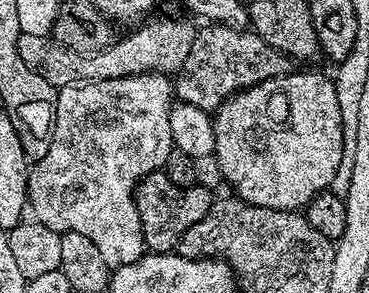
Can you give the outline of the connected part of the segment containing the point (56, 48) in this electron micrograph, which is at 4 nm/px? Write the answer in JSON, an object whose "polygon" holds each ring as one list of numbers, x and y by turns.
{"polygon":[[186,17,187,19,153,18,131,29,134,31,127,38,119,37,108,48,96,52,66,50,54,41,53,37,23,33,18,41,20,60,24,60,24,64,28,64,32,72,44,76,44,80,48,80,48,84,56,88,70,88,75,84,103,82,137,74,177,75,178,70,184,68,184,59,188,56,188,52,192,52,192,40,196,33,196,26,189,22,191,21,189,17]]}

